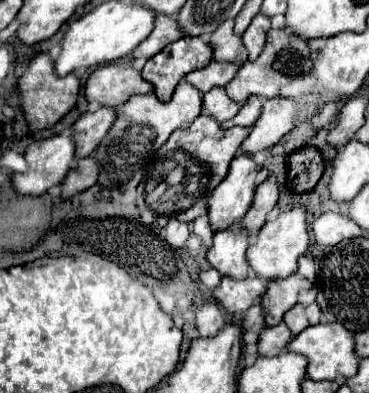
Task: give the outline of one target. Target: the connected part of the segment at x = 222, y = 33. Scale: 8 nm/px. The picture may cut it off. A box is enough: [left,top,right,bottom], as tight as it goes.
[211,18,247,62]

